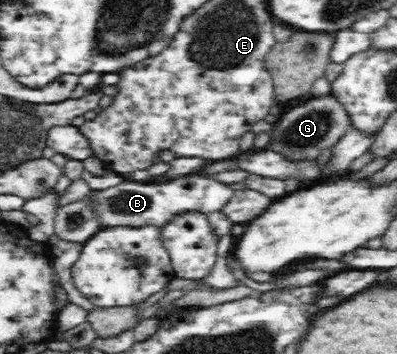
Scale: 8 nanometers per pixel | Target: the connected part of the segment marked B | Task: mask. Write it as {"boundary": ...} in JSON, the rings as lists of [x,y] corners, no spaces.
{"boundary":[[[200,172],[188,174],[181,178],[153,185],[143,181],[135,183],[127,181],[119,183],[113,187],[98,191],[101,201],[100,212],[103,218],[103,224],[107,226],[165,226],[171,223],[175,217],[187,214],[205,214],[216,213],[223,209],[235,197],[237,189],[231,183],[217,181],[204,177]]]}

